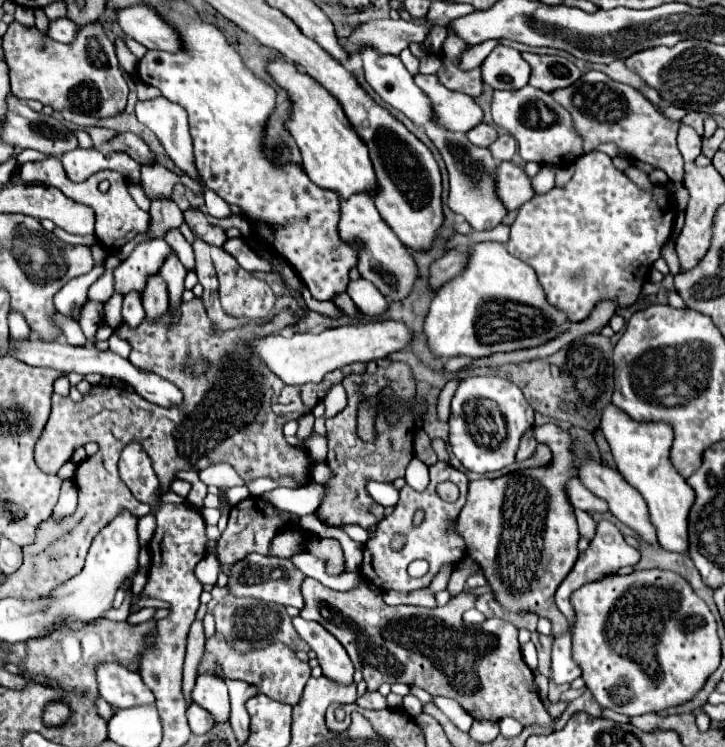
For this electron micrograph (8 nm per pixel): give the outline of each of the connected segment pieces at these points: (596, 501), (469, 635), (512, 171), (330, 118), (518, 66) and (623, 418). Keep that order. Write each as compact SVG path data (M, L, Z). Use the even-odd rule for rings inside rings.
M572 477L572 479L566 483L564 489L566 489L566 495L568 495L570 505L576 507L576 509L584 509L584 511L600 511L600 513L608 509L608 505L606 505L600 497L592 495L592 493L578 481L578 477Z
M358 577L358 585L346 593L334 591L318 583L316 579L306 579L302 583L302 595L306 607L302 609L302 617L308 621L316 621L324 625L346 649L356 669L364 673L364 681L368 683L368 691L376 691L382 683L406 683L416 685L430 695L442 695L456 699L474 719L494 719L500 721L504 717L514 717L522 725L550 725L552 717L540 703L538 695L528 691L532 685L532 671L524 663L518 645L518 629L500 619L486 619L480 625L466 625L462 615L466 609L472 609L476 603L474 595L460 593L450 599L442 607L424 609L424 607L390 607L382 601L382 591L376 589L368 579Z
M510 161L500 163L496 189L508 211L520 209L526 201L534 197L534 189L530 185L530 177L526 175L526 171Z
M272 59L266 69L274 79L276 89L286 91L288 99L292 101L290 119L284 125L294 137L296 145L300 147L304 171L312 179L312 183L316 183L322 189L336 191L344 199L348 199L354 193L366 193L368 189L376 187L376 175L370 163L368 147L358 139L338 99L322 85L318 85L308 73L300 71L296 65L288 61Z
M498 45L482 63L482 77L492 89L518 89L528 85L530 65L516 49Z
M610 403L602 411L600 429L610 445L618 471L644 497L652 525L656 527L658 543L668 551L686 553L688 551L688 511L694 501L694 491L686 483L686 479L672 467L672 461L670 461L670 447L674 441L672 425L634 421L616 405Z

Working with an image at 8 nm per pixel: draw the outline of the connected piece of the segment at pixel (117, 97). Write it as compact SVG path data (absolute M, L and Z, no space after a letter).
M10 23L4 39L4 55L10 67L12 93L22 99L36 99L50 105L54 111L68 109L98 119L116 117L126 109L128 85L120 71L114 45L104 35L100 23L80 27L74 43L62 45L40 35L36 27L26 29L20 23Z

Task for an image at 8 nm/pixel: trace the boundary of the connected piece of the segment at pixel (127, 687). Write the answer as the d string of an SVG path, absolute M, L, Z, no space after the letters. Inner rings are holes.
M120 663L96 665L98 693L102 699L116 707L134 707L154 703L154 695L148 691L136 671L128 671Z

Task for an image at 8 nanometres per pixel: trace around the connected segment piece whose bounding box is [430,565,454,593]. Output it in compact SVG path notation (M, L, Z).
M444 565L444 567L440 567L440 571L436 573L436 577L434 577L434 579L432 579L432 583L430 583L430 589L432 589L434 593L438 593L438 591L444 591L444 589L448 587L448 579L450 579L452 571L454 571L454 567L450 567L450 565Z

